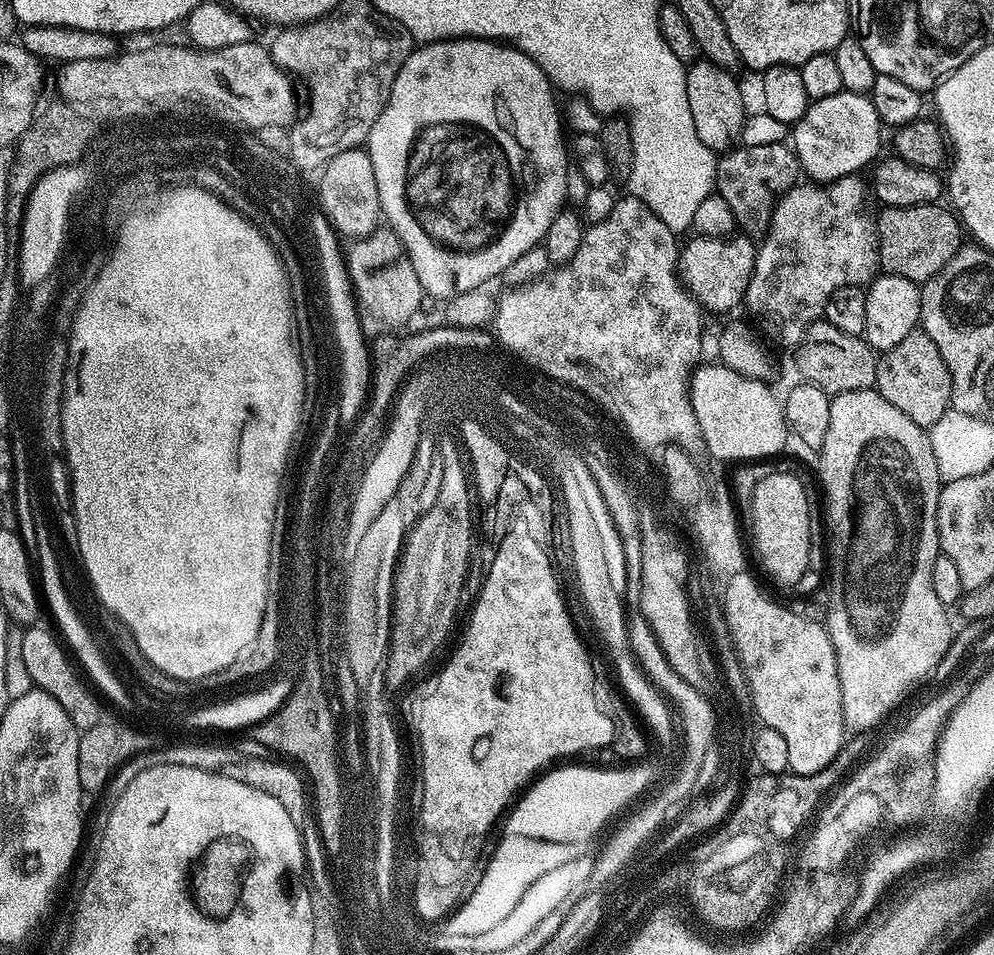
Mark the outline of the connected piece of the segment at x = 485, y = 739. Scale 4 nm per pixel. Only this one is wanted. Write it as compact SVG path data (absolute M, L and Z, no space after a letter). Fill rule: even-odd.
M524 522L520 523L519 526L518 523L513 525L497 543L494 567L492 568L492 581L489 588L484 588L484 600L480 600L480 608L476 608L476 616L466 620L468 629L465 630L464 637L460 640L460 644L464 648L458 649L449 658L448 665L441 670L440 677L436 680L436 689L425 698L424 705L420 708L420 721L416 724L417 733L415 732L415 735L420 742L419 763L422 765L422 790L426 794L424 802L426 812L419 818L419 823L424 826L426 831L433 832L436 835L441 850L448 855L449 862L454 866L453 869L459 872L470 871L477 867L476 859L480 856L480 847L483 846L488 831L495 826L496 819L500 815L500 819L505 815L506 809L513 803L517 793L541 769L556 762L551 762L551 760L556 760L559 756L576 756L591 748L609 747L615 733L616 726L612 724L612 717L604 708L603 710L600 709L600 704L596 701L596 680L592 677L593 661L590 659L585 641L577 632L576 625L573 623L569 605L567 603L564 605L564 600L560 597L560 584L556 581L558 572L553 565L553 557L550 555L549 549L545 548L540 545L539 538L528 529Z

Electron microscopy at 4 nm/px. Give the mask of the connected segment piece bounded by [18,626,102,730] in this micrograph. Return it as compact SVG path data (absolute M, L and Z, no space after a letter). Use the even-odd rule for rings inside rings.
M28 626L19 633L20 654L25 662L26 670L29 671L33 685L41 688L46 694L50 694L70 714L70 722L81 730L92 728L95 724L101 723L100 702L101 697L86 683L85 677L74 667L65 645L55 636L51 636L46 629L41 626ZM80 676L81 677L80 677ZM85 684L85 685L84 685Z

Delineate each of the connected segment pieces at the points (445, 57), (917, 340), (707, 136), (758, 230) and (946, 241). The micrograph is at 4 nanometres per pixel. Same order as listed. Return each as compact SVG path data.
M457 38L457 39L455 39L455 40L437 40L437 41L436 41L436 43L434 43L434 44L420 44L420 45L419 45L419 47L417 47L417 48L416 48L416 49L415 49L415 50L413 50L413 51L412 51L412 53L411 53L411 54L410 54L410 58L406 58L406 62L405 62L405 63L404 63L404 65L403 65L403 66L402 66L402 70L398 70L398 78L394 78L394 86L393 86L393 87L392 87L392 89L391 89L391 90L390 90L390 98L389 98L389 99L388 99L388 105L386 105L386 106L385 106L385 108L384 108L384 109L383 109L383 110L382 110L382 114L378 114L378 122L374 122L374 126L373 126L373 127L372 127L372 129L371 129L371 130L370 130L370 134L369 134L369 135L368 135L368 139L367 139L367 141L366 141L366 151L367 151L367 154L368 154L368 157L369 157L369 158L370 158L370 162L371 162L371 163L372 163L372 165L373 165L373 166L374 166L374 182L378 182L378 198L379 198L379 199L380 199L380 211L381 211L381 213L382 213L382 216L383 216L383 219L384 219L384 220L385 220L385 221L386 221L386 224L387 224L387 227L389 227L389 228L391 228L391 229L392 229L392 231L393 231L393 232L395 232L395 233L396 233L396 236L397 236L397 238L399 238L399 240L400 240L400 241L401 241L401 242L402 242L402 246L403 246L403 247L404 247L404 249L405 249L405 250L406 250L406 254L407 254L407 255L408 255L408 257L409 257L409 258L410 258L410 262L411 262L411 263L412 263L412 265L413 265L413 266L414 266L414 274L418 274L418 282L419 282L419 283L420 283L420 284L421 284L421 286L422 286L422 287L423 287L423 288L424 288L424 290L425 290L425 293L427 293L427 295L428 295L428 296L429 296L429 297L431 297L431 296L437 296L437 298L438 298L438 299L440 299L440 300L441 300L441 302L447 302L447 301L450 301L450 300L452 300L452 299L453 299L453 298L455 298L455 297L456 297L456 296L457 296L457 295L458 295L458 294L466 294L466 293L467 293L467 292L469 292L469 291L470 291L470 290L474 290L474 289L475 289L475 288L483 288L483 287L485 287L485 285L487 285L487 284L488 284L488 283L489 283L489 282L488 282L488 281L487 281L487 280L492 280L492 279L494 279L494 278L495 278L495 276L496 276L496 279L497 279L497 278L500 278L500 277L503 277L503 274L504 274L504 272L505 272L505 271L506 271L506 269L507 269L507 268L508 268L508 267L509 267L509 266L510 266L510 262L514 262L514 261L515 261L515 260L517 260L517 259L518 259L518 258L522 258L522 254L526 254L526 250L530 250L530 249L531 249L531 248L535 248L535 247L537 247L537 245L539 245L539 244L540 244L540 243L541 243L541 241L543 241L543 238L544 238L544 236L545 236L545 235L546 235L546 234L547 234L547 232L548 232L548 231L549 231L549 230L550 230L550 222L554 222L554 218L555 218L555 217L556 217L556 215L558 215L558 214L559 214L559 212L560 212L560 211L561 211L561 210L562 210L562 209L563 209L563 208L564 208L564 207L565 207L565 204L566 204L566 203L565 203L565 196L566 196L566 194L567 194L567 192L566 192L566 168L567 168L567 166L568 166L568 164L569 164L569 161L570 161L570 152L569 152L569 149L568 149L568 148L567 148L567 147L566 147L566 140L565 140L565 144L564 144L564 134L565 134L565 135L566 135L566 132L565 132L565 129L564 129L564 128L563 128L563 127L562 127L562 112L561 112L561 109L560 109L560 108L559 108L559 107L558 107L558 109L556 109L556 100L555 100L555 98L554 98L554 97L552 97L552 92L553 92L553 93L554 93L554 85L552 85L552 83L551 83L551 82L549 82L549 80L548 80L548 75L546 75L546 73L544 73L544 72L543 72L543 70L541 70L541 68L539 68L539 67L538 67L538 66L537 66L537 65L536 65L536 64L535 64L535 63L534 63L534 62L533 62L533 61L532 61L532 60L531 60L531 59L530 59L530 57L528 57L528 56L527 56L527 55L526 55L526 54L522 54L522 53L521 53L521 52L519 52L519 50L517 50L517 49L516 49L516 48L513 48L513 47L512 47L512 45L510 45L510 44L505 44L505 43L503 43L503 42L497 42L497 41L495 41L495 40L477 40L477 39L475 39L475 38Z
M922 330L906 334L898 346L877 359L874 388L882 394L882 398L886 398L886 402L890 402L890 406L898 406L906 418L925 430L931 429L942 414L949 412L952 403L950 370L946 370L946 362L942 362L942 354L938 354L934 338Z
M703 58L686 68L686 98L690 102L690 114L694 118L694 130L698 130L698 138L705 149L719 154L733 147L740 132L746 128L746 111L744 112L744 96L736 85L737 77L731 72L722 70L722 66L714 66Z
M785 143L756 147L750 144L742 150L737 150L733 151L733 166L748 168L748 172L732 182L732 209L737 227L750 238L760 238L767 233L777 200L796 186L802 169L795 151Z
M939 203L919 204L905 208L879 209L876 216L876 233L880 247L880 268L889 276L906 278L923 285L961 248L962 225L955 213Z

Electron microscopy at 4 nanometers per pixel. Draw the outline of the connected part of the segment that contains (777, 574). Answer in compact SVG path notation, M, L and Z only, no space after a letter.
M774 470L758 482L752 495L752 540L764 572L776 584L791 589L802 578L810 554L808 488L792 472Z

